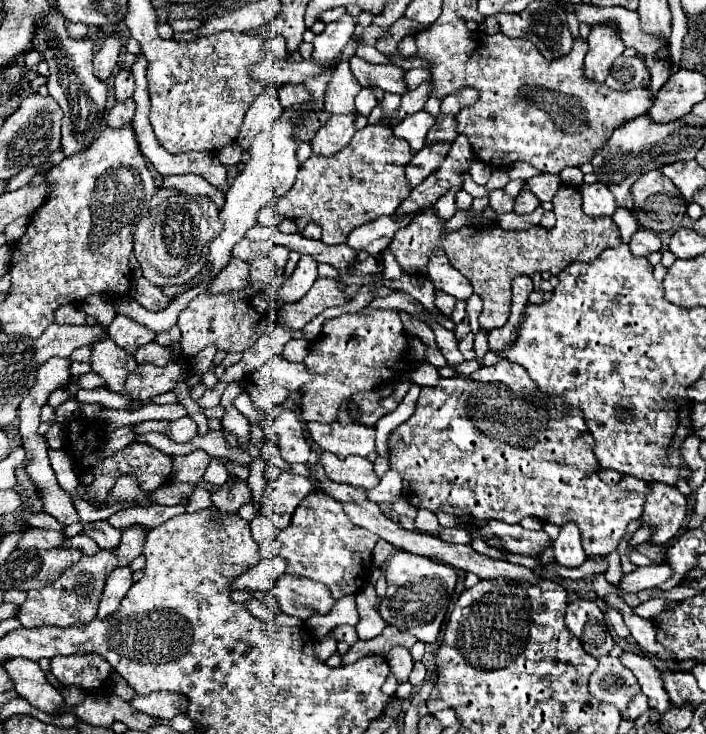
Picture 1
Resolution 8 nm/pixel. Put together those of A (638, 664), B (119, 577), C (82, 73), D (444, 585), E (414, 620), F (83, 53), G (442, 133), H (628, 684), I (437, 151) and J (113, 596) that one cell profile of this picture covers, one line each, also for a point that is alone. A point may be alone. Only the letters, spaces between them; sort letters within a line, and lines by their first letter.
A
B J
C F
D E
G
H
I

